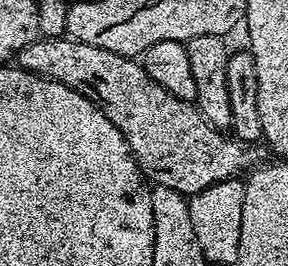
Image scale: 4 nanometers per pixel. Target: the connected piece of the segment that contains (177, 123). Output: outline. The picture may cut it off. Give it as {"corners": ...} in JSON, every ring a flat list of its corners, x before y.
{"corners":[[39,37,36,41,32,41,32,45,24,45,24,49,20,49,16,63,24,71,31,71,42,79,51,79,65,87,72,87,98,104,104,117,108,117,108,121,112,121,112,125,116,125,116,129,120,129,120,133,128,141,130,152,138,162,138,167,151,184,168,185,168,189,176,189,181,195,191,197,214,183,228,181,249,172,259,162,257,146,243,143,233,134,213,127,199,113,194,103,180,101,180,97,172,97,172,93,168,93,164,85,156,85,156,81,148,77,148,73,137,58,112,53,96,45,77,43,75,39,69,37,61,39]]}

